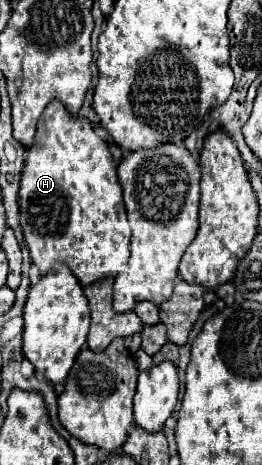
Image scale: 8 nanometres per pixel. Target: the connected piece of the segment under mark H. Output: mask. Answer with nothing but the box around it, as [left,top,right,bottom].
[18,100,130,286]

